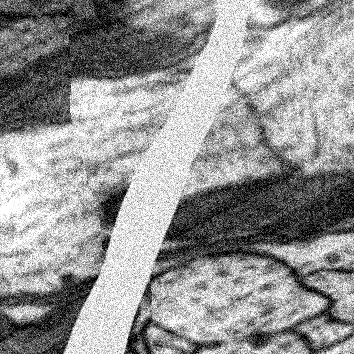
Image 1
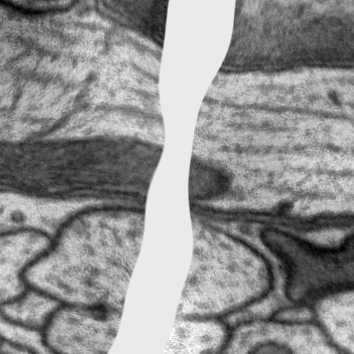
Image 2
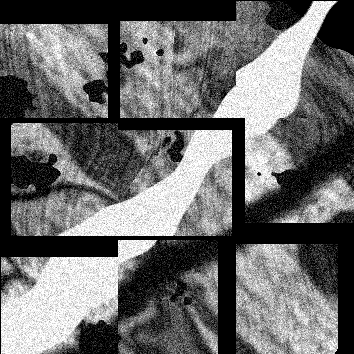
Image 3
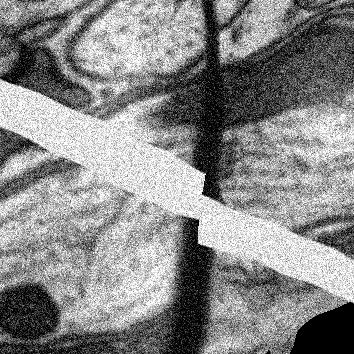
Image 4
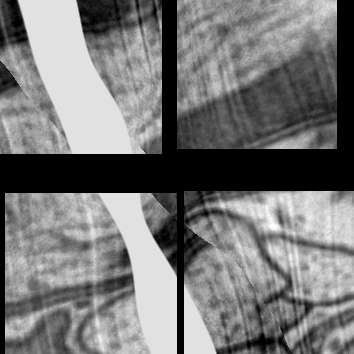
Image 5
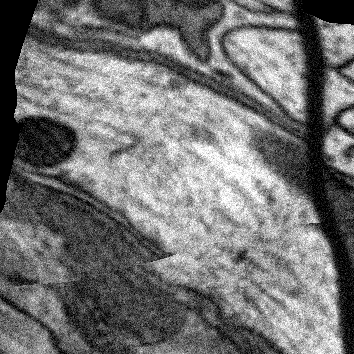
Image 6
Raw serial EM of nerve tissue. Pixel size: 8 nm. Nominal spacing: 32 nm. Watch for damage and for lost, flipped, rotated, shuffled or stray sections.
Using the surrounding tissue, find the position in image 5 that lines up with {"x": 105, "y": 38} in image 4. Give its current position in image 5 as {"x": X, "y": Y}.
{"x": 117, "y": 341}

